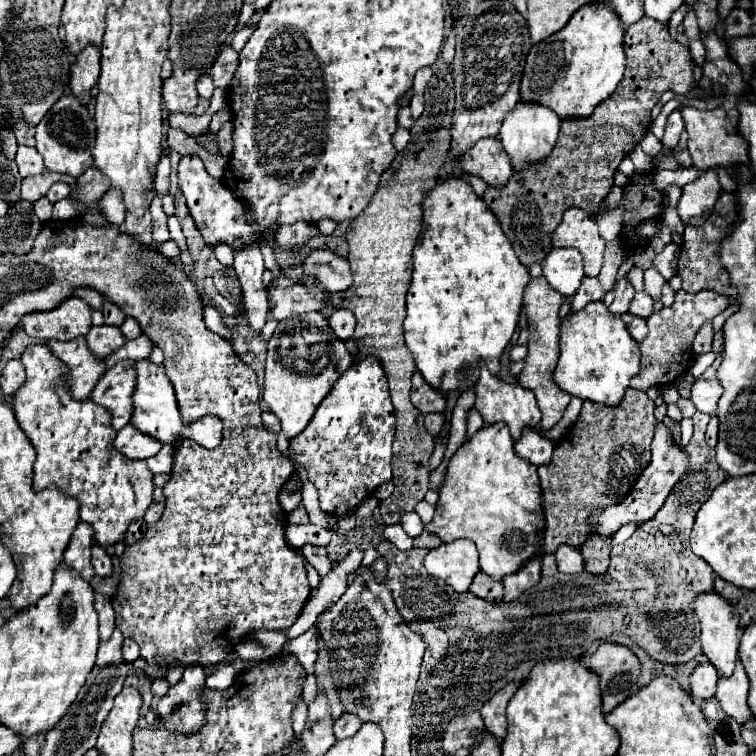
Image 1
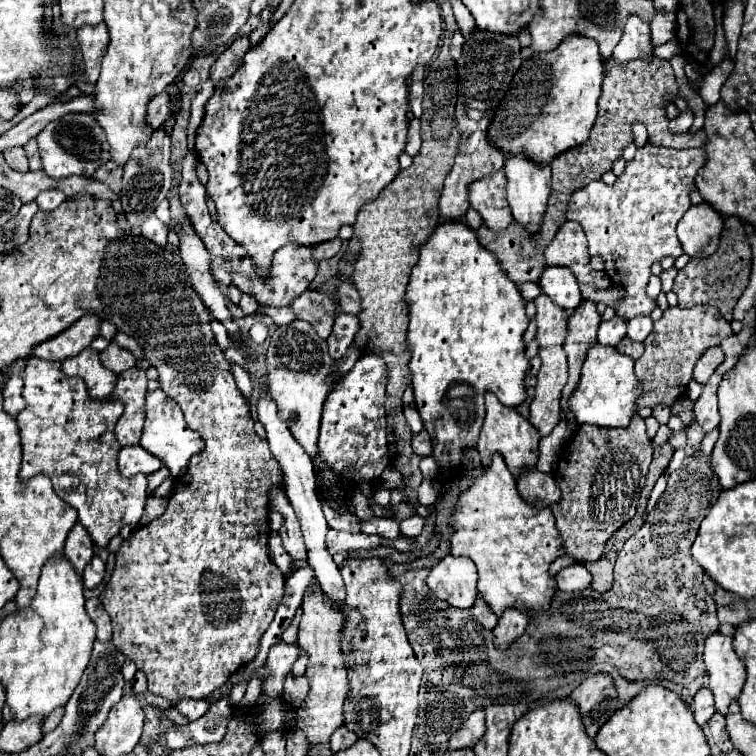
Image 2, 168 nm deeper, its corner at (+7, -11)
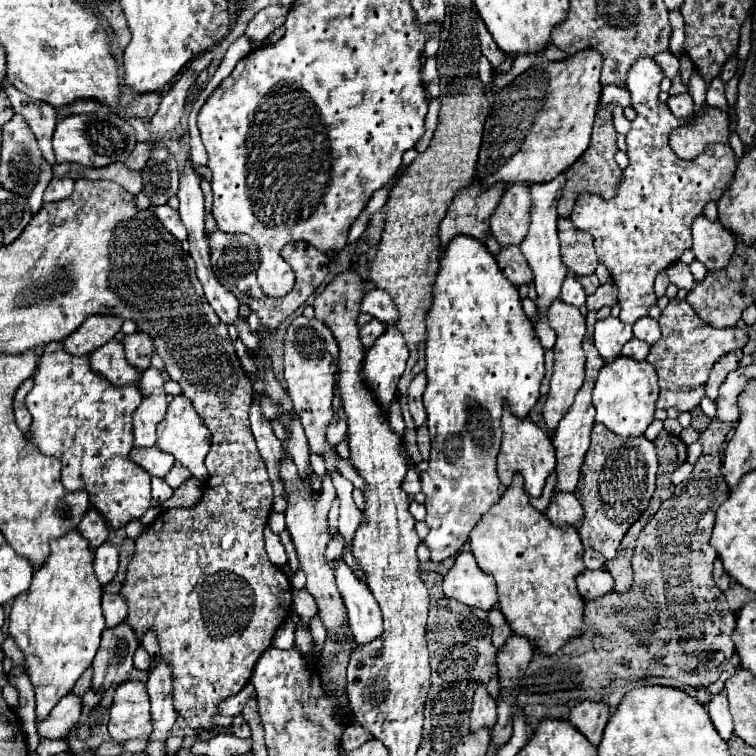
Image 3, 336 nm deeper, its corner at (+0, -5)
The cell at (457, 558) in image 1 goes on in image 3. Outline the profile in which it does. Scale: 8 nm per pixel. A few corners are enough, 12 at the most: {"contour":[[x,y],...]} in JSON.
{"contour":[[461,551],[443,577],[443,593],[489,611],[497,603],[493,577],[471,551]]}

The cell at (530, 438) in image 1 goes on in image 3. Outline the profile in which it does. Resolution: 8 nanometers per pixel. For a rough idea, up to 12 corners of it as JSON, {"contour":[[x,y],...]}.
{"contour":[[555,491],[545,517],[577,529],[583,507],[573,493]]}

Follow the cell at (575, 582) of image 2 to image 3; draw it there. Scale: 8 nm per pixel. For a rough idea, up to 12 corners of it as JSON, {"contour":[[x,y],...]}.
{"contour":[[605,569],[577,575],[583,599],[595,599],[613,589]]}

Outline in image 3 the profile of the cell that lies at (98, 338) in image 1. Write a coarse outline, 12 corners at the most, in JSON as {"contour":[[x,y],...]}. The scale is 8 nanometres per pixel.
{"contour":[[141,331],[125,335],[129,365],[149,367],[155,351],[151,337]]}

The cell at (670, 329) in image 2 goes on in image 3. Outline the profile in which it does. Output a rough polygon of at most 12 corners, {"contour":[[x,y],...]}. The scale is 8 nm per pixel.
{"contour":[[687,301],[659,317],[647,363],[659,409],[691,411],[713,363],[747,343],[705,325]]}

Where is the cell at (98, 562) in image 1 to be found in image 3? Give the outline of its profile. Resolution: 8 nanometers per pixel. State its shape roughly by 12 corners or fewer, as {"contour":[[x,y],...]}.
{"contour":[[111,543],[95,551],[93,569],[101,585],[115,577],[119,551]]}

